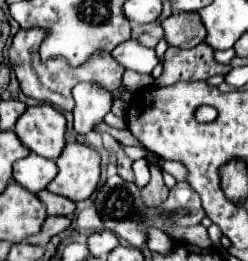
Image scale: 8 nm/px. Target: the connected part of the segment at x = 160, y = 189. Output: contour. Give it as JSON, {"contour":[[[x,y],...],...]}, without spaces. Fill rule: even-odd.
{"contour":[[[146,151],[146,161],[150,165],[150,183],[146,187],[140,189],[140,197],[144,201],[144,205],[152,207],[152,205],[158,205],[166,199],[166,185],[162,181],[162,169],[158,167],[158,157],[152,155],[150,151]]]}

